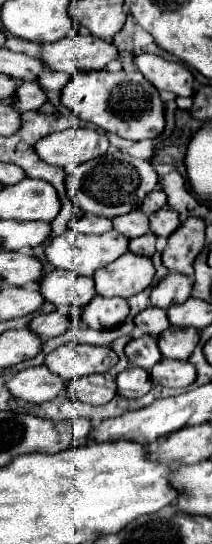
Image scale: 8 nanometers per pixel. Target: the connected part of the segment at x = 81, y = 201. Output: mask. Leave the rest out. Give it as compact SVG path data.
M112 153L88 163L82 163L74 169L70 177L66 177L68 197L84 211L98 217L114 219L118 215L130 213L140 207L144 197L158 187L158 175L150 161L134 159L126 153Z

